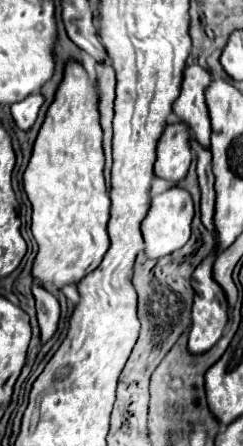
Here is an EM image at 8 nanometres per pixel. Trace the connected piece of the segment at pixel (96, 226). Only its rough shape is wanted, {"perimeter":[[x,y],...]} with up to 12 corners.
{"perimeter":[[69,63],[23,175],[31,277],[79,283],[109,247],[95,81]]}

